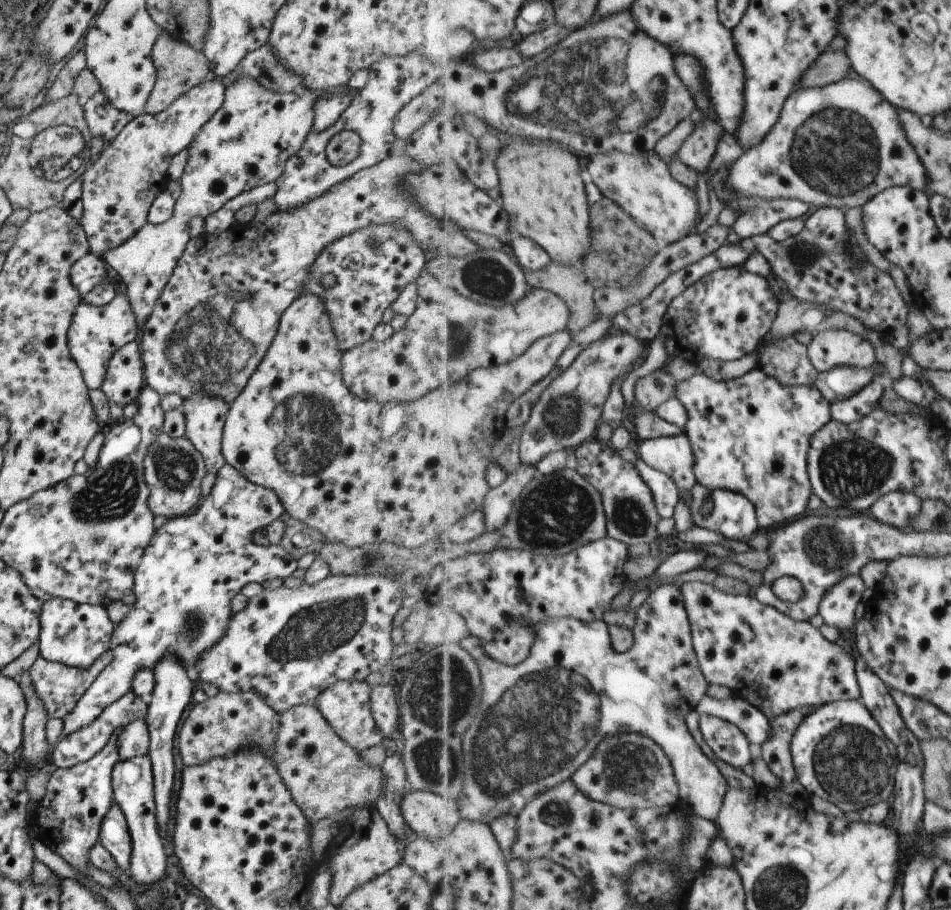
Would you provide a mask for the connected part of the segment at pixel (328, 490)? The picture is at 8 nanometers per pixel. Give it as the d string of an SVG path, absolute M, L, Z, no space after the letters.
M299 294L290 301L289 306L281 313L275 336L267 347L263 358L241 392L230 402L222 426L220 451L225 463L237 470L243 478L253 484L273 490L283 505L286 516L299 519L311 530L316 528L324 536L323 543L343 543L348 547L358 547L380 543L383 540L397 544L397 546L405 546L405 548L421 546L423 542L437 538L438 534L445 529L451 532L453 525L467 515L483 510L485 494L491 489L485 478L488 477L487 466L491 464L491 458L489 458L491 448L494 448L489 442L487 442L487 448L483 444L485 442L483 430L485 430L487 420L489 418L501 418L499 427L505 430L506 418L511 404L530 391L532 386L543 381L544 378L552 376L552 370L556 368L564 352L572 345L572 340L573 334L568 329L543 337L523 356L502 365L474 370L469 373L469 378L463 378L457 386L451 386L451 388L449 386L437 387L415 402L363 402L359 397L351 394L351 391L347 390L343 384L340 369L342 352L336 347L336 338L331 330L329 319L322 308L322 302L319 297Z

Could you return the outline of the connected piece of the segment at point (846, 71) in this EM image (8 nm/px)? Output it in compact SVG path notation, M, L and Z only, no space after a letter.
M829 48L804 75L798 88L824 87L852 75L855 72L846 51Z

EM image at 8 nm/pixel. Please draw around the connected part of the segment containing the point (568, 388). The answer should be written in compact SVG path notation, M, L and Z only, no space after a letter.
M611 332L587 346L567 371L553 378L552 385L545 390L535 405L530 421L523 428L524 432L520 444L522 464L537 468L548 454L562 450L568 451L571 448L576 449L585 440L591 440L591 434L598 429L599 418L604 416L604 406L613 383L617 378L627 375L631 370L640 366L640 360L647 355L648 349L646 342L634 336L613 335Z

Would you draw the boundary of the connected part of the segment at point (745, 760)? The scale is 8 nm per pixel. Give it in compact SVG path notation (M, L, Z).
M701 715L699 734L713 749L715 757L736 767L748 769L753 753L748 736L732 722L713 715Z

